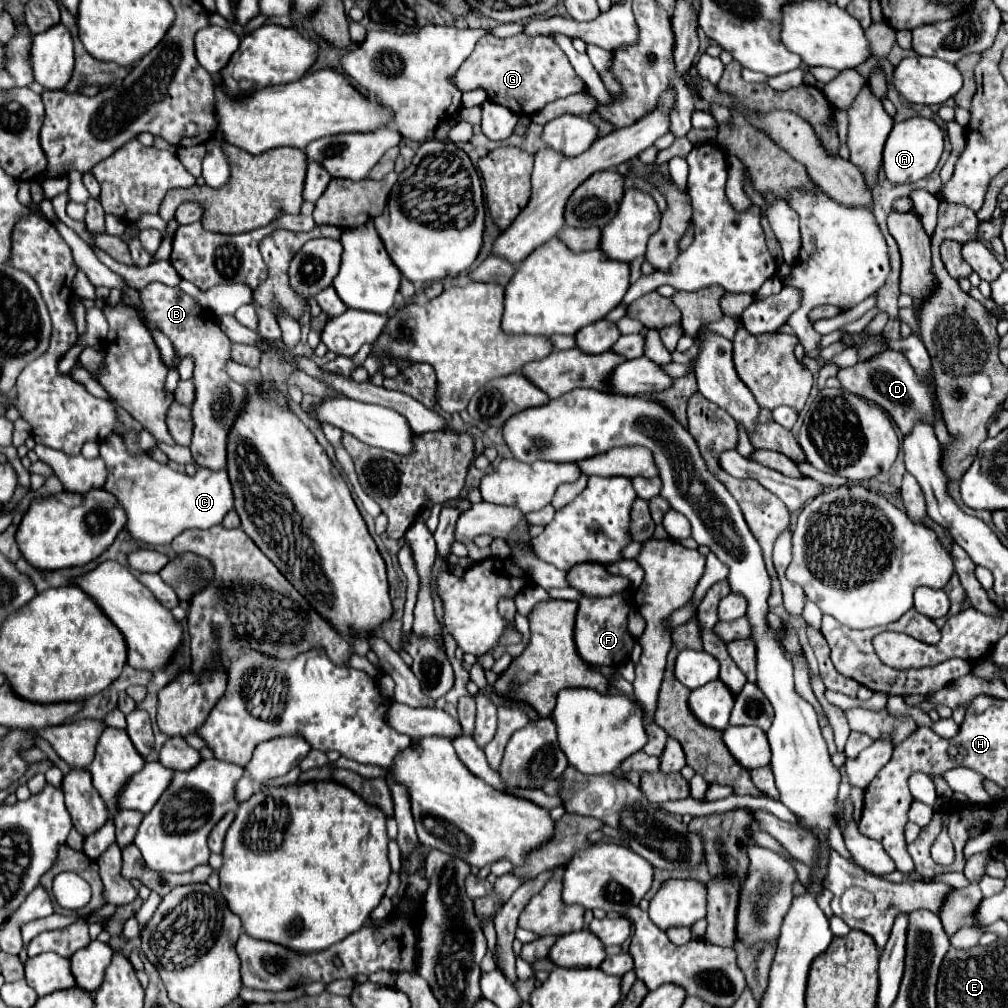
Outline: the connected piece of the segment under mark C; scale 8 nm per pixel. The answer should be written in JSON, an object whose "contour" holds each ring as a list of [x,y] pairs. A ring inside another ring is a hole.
{"contour":[[[111,435],[109,439],[105,439],[101,443],[101,457],[107,465],[107,481],[105,481],[105,491],[115,495],[115,499],[119,501],[119,505],[123,505],[125,513],[127,513],[127,531],[135,541],[143,541],[147,545],[171,545],[171,541],[183,531],[183,529],[209,529],[213,525],[219,525],[225,517],[227,511],[233,509],[233,491],[231,491],[231,483],[227,477],[227,471],[209,471],[209,469],[199,469],[195,473],[195,477],[189,477],[185,473],[177,473],[173,469],[169,469],[167,465],[159,465],[157,461],[153,461],[149,455],[137,455],[131,457],[127,455],[123,441],[115,435]]]}

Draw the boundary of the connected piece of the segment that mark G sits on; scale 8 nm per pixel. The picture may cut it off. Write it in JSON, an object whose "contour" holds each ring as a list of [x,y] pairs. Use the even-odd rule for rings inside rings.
{"contour":[[[493,35],[481,37],[473,53],[459,67],[455,85],[461,91],[483,87],[493,103],[503,105],[517,115],[533,115],[547,103],[581,93],[585,89],[585,83],[577,77],[567,55],[555,45],[551,37],[527,35],[515,35],[507,39]]]}

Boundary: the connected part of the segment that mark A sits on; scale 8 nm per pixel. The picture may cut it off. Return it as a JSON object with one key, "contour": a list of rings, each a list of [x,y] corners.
{"contour":[[[911,117],[901,123],[893,125],[893,131],[887,137],[885,149],[883,149],[883,171],[889,183],[893,185],[905,185],[905,183],[915,183],[929,173],[939,163],[939,157],[943,153],[943,133],[937,127],[935,121],[925,119],[925,117]]]}

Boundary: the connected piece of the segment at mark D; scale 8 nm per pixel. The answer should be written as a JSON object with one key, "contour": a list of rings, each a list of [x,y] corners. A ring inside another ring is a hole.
{"contour":[[[887,349],[887,351],[879,353],[879,357],[873,357],[871,361],[859,361],[853,367],[839,369],[837,379],[841,381],[845,391],[881,405],[893,417],[893,421],[897,423],[897,427],[901,429],[903,435],[909,433],[911,427],[919,419],[933,423],[933,401],[931,401],[929,389],[919,383],[913,367],[909,367],[909,361],[903,357],[903,353]]]}

